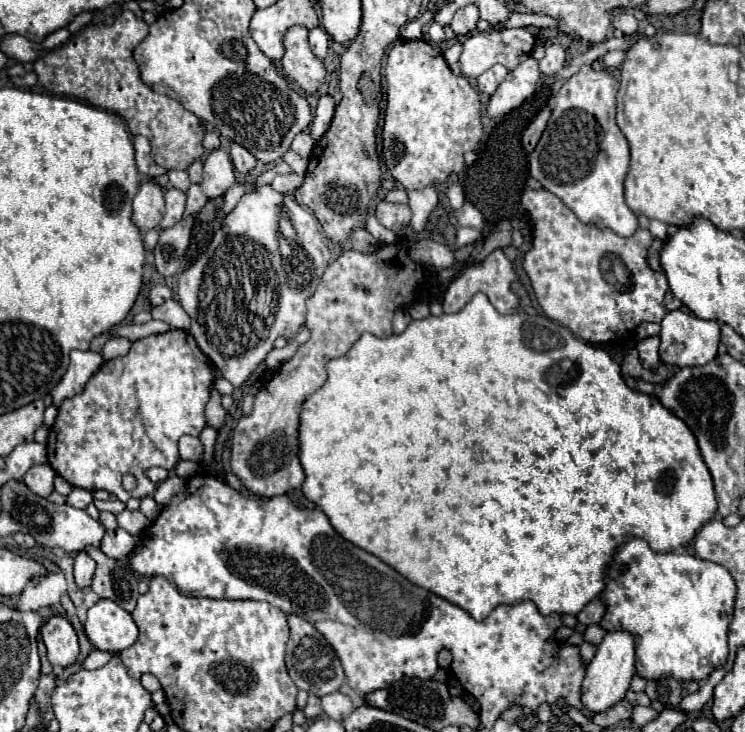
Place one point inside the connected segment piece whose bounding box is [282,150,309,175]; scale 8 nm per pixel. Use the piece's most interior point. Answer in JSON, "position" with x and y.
{"position":[299,165]}

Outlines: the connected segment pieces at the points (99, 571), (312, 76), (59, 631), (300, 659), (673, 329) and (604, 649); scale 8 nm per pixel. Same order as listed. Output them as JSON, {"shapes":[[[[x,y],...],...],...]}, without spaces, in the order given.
{"shapes":[[[[86,546],[84,552],[94,558],[96,574],[92,578],[92,590],[106,600],[116,602],[126,612],[132,612],[138,602],[138,578],[120,560],[108,558],[96,546]]],[[[286,36],[286,54],[282,58],[282,72],[306,94],[316,94],[326,82],[324,62],[310,52],[308,36]]],[[[52,616],[40,628],[52,666],[68,668],[78,658],[78,636],[66,616]]],[[[290,614],[288,624],[290,624],[290,640],[286,646],[286,666],[288,666],[288,672],[290,672],[290,678],[294,680],[294,684],[298,688],[306,690],[308,694],[316,694],[316,696],[326,696],[326,694],[336,692],[344,682],[344,670],[342,670],[342,664],[340,664],[334,648],[304,618]]],[[[672,310],[666,312],[662,320],[662,332],[660,332],[660,358],[668,366],[684,368],[684,366],[704,366],[718,354],[718,342],[720,342],[720,326],[716,320],[702,320],[694,314]]],[[[608,632],[598,646],[592,662],[586,666],[586,676],[582,682],[582,702],[592,714],[608,712],[616,702],[620,702],[630,688],[630,680],[636,674],[634,668],[634,638],[628,632]]]]}

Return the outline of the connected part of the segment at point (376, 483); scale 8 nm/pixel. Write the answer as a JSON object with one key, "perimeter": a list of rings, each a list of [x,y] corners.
{"perimeter":[[[476,294],[464,310],[412,320],[402,334],[386,338],[362,334],[344,356],[330,360],[326,370],[328,380],[304,402],[300,412],[298,458],[306,474],[302,484],[304,496],[324,510],[342,538],[376,554],[412,584],[432,590],[476,620],[484,620],[498,604],[514,606],[526,600],[532,600],[540,614],[556,612],[576,616],[604,590],[604,570],[618,546],[630,538],[644,538],[654,552],[672,552],[688,544],[716,512],[712,476],[704,466],[696,438],[688,426],[664,408],[658,398],[630,390],[622,380],[620,364],[614,362],[608,352],[582,342],[568,332],[568,328],[546,316],[504,316],[494,310],[484,294]]]}

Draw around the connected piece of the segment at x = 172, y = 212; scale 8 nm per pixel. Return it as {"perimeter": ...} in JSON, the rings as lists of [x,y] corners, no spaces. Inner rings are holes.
{"perimeter":[[[168,188],[166,194],[164,194],[164,200],[166,200],[166,214],[162,218],[162,224],[160,228],[170,228],[174,226],[182,214],[184,214],[184,204],[186,204],[186,194],[182,190],[176,190],[176,188]]]}

